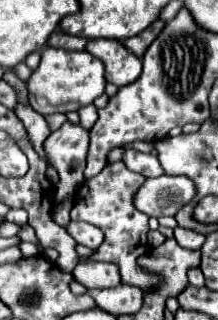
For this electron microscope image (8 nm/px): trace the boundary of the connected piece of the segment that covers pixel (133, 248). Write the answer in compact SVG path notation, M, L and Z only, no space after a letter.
M123 161L107 163L99 175L87 179L81 185L81 189L77 189L75 203L71 209L71 219L81 219L87 223L93 223L95 227L101 227L101 231L105 233L105 241L101 243L101 247L97 249L97 253L91 259L117 263L123 283L137 285L141 289L149 289L159 283L159 277L145 273L137 267L137 257L147 251L147 233L149 233L147 219L149 217L133 205L133 193L137 193L137 189L143 183L145 183L145 177L129 171Z

